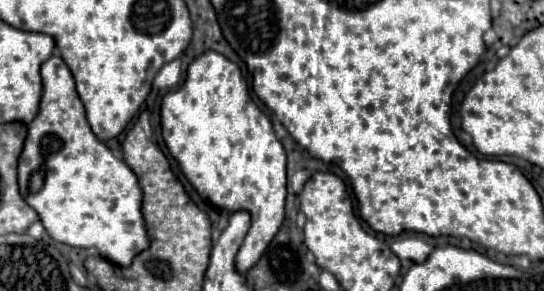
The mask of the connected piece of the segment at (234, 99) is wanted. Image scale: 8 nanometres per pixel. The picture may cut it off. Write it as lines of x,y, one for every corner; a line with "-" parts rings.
204,51
196,57
188,65
186,81
176,91
170,91
162,101
162,137
172,157
176,157
182,173
204,199
226,211
244,209
252,213
252,225
236,255
238,271
246,273
260,259
284,221
286,151
276,139
270,119
256,103
250,101
250,89
240,67
216,51

